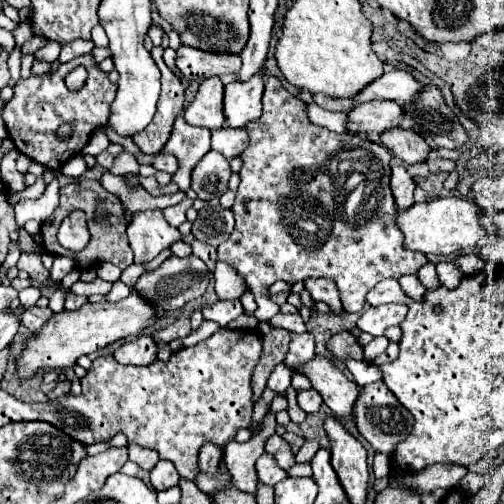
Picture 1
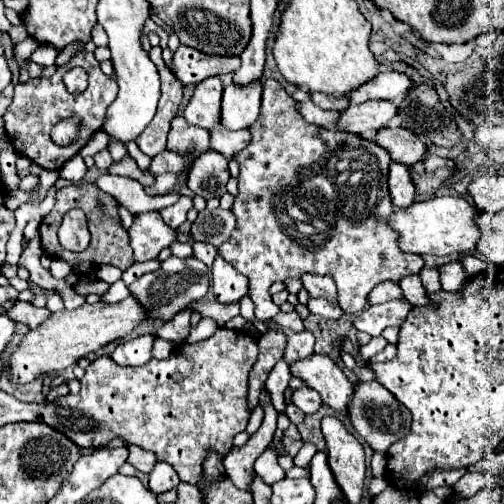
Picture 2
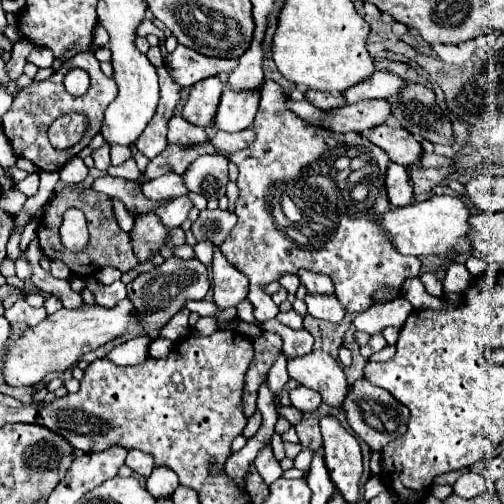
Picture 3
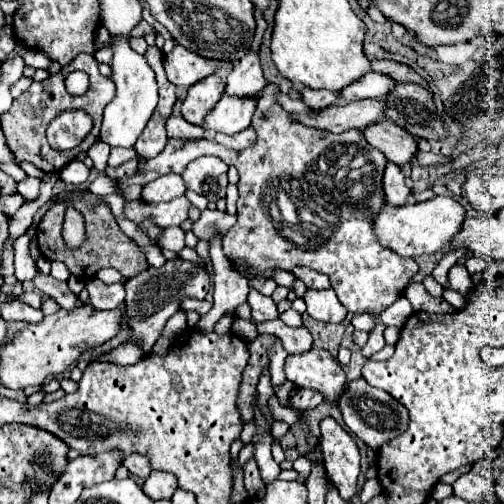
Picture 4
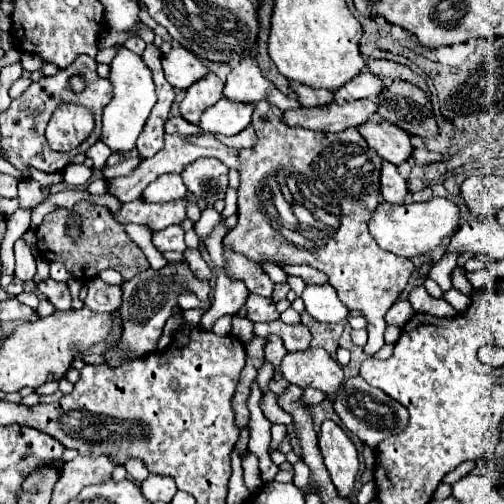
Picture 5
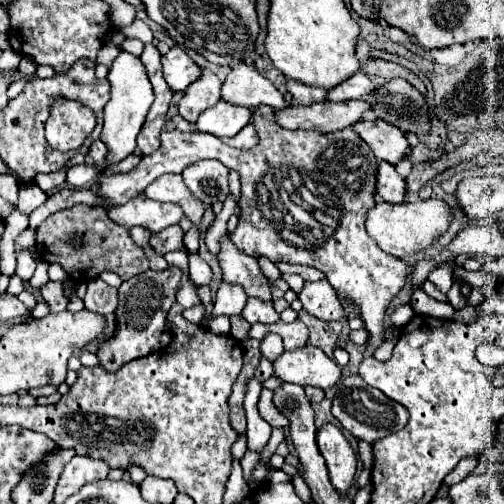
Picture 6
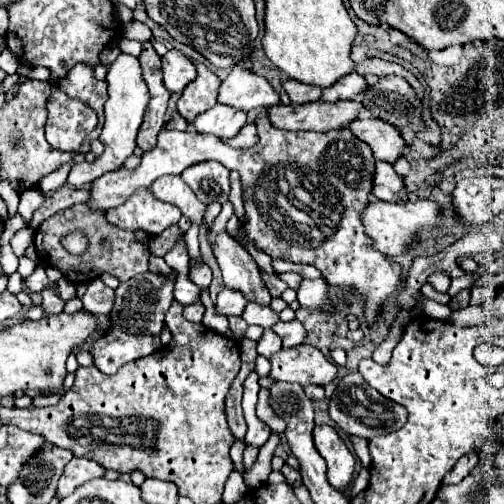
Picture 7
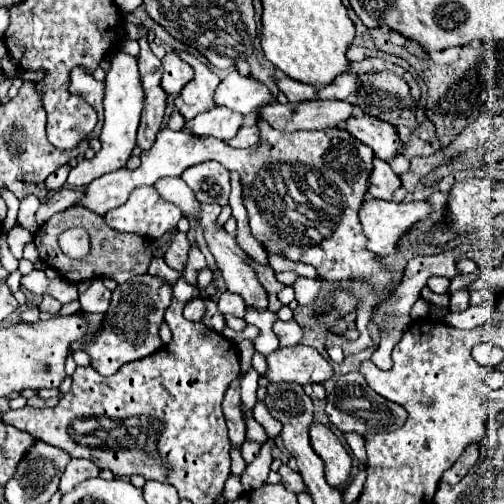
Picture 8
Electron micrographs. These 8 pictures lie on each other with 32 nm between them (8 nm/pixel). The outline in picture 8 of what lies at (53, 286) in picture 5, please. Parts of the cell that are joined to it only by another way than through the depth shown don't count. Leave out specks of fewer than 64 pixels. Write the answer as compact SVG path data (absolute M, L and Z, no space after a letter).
M44 296L42 302L38 304L38 310L40 310L40 312L52 312L52 314L58 314L60 308L62 308L62 304L60 304L58 300L54 300L52 296Z

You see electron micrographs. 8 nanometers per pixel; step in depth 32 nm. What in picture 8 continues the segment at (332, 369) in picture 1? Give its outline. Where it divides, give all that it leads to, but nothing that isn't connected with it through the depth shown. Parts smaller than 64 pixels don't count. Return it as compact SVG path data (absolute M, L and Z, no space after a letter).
M310 346L278 348L266 356L268 370L262 374L270 382L296 382L312 384L326 382L332 376L332 366Z

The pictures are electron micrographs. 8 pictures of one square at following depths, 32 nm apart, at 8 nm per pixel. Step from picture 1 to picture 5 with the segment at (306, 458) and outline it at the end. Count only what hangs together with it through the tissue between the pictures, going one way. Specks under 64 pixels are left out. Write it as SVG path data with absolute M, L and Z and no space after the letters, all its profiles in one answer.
M301 459L294 464L294 484L296 484L305 495L307 495L309 491L309 473L306 464L304 464Z

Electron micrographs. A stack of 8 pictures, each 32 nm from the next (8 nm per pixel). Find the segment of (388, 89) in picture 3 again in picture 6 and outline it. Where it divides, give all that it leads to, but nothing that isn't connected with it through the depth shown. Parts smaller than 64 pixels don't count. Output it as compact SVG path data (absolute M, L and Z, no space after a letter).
M356 72L350 78L346 78L344 82L340 82L338 86L330 88L326 94L326 100L344 102L344 100L352 100L352 98L362 98L374 90L376 90L376 84L366 74Z

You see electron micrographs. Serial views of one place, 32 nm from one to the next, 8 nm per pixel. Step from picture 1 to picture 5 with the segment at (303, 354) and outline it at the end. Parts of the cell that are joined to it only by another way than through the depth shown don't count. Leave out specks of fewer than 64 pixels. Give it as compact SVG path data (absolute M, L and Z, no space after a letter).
M266 322L266 324L254 324L254 336L262 338L266 334L278 334L284 340L284 348L288 352L296 352L310 346L310 332L308 328L300 324L284 324L284 322Z

